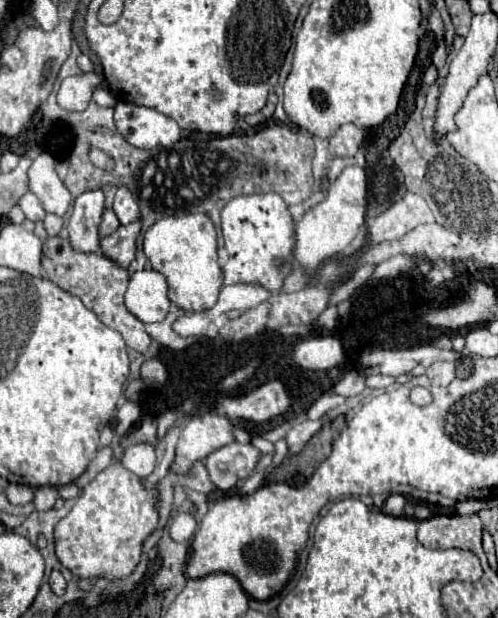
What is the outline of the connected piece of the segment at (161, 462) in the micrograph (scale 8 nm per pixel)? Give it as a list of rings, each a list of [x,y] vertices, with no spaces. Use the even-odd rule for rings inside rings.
[[[172,428],[172,430],[164,436],[164,440],[160,440],[160,444],[156,446],[156,456],[158,456],[158,460],[156,460],[156,470],[144,480],[144,482],[146,482],[146,488],[154,486],[156,482],[160,482],[160,480],[168,474],[168,468],[170,468],[170,464],[172,464],[172,460],[174,460],[174,442],[176,442],[178,434],[180,434],[180,428]]]

